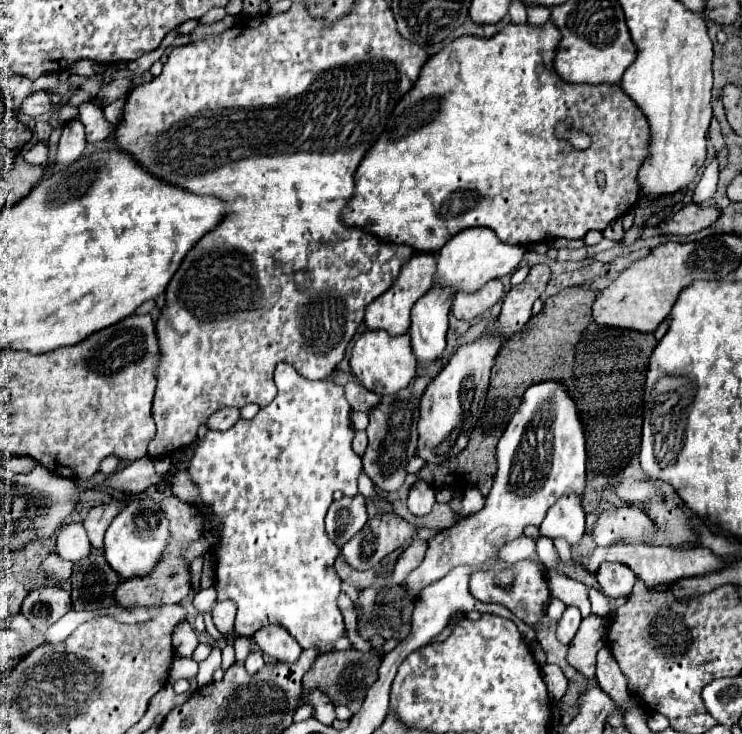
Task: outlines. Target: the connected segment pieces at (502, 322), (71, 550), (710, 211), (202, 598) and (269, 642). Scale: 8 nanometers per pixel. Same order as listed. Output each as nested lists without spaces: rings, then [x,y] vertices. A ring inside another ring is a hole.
[[[548,265],[530,267],[528,277],[504,295],[504,305],[496,323],[496,333],[508,339],[518,329],[522,329],[522,325],[528,323],[528,319],[532,317],[532,303],[544,293],[550,277],[552,273]]]
[[[70,523],[62,525],[56,535],[54,553],[66,561],[80,561],[90,553],[90,541],[86,535],[86,529],[82,523]]]
[[[696,203],[686,205],[674,219],[666,219],[660,229],[664,235],[692,235],[710,227],[722,211],[718,207],[700,207]]]
[[[209,587],[208,589],[200,590],[193,599],[194,608],[200,613],[204,614],[210,612],[212,606],[217,601],[217,593],[215,588]]]
[[[266,625],[258,629],[258,633],[254,633],[254,643],[270,657],[286,663],[296,661],[296,657],[302,653],[298,641],[294,641],[294,637],[290,637],[282,625]]]

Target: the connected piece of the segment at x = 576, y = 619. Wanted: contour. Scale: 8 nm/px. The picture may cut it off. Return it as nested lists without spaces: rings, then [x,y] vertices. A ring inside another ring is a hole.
[[[566,607],[564,615],[560,617],[560,621],[556,623],[556,639],[564,645],[568,645],[574,639],[574,633],[578,631],[582,617],[580,611],[576,607]]]

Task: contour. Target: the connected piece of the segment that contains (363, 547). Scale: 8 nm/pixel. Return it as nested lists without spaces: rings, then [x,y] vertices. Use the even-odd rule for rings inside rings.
[[[396,513],[376,515],[342,547],[342,555],[346,563],[358,571],[376,569],[386,555],[412,539],[414,529],[414,525]]]

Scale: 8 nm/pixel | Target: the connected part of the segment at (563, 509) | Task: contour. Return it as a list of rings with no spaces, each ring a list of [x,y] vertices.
[[[568,491],[548,511],[540,525],[540,535],[550,539],[564,537],[570,545],[576,545],[584,537],[584,515],[582,497]]]

